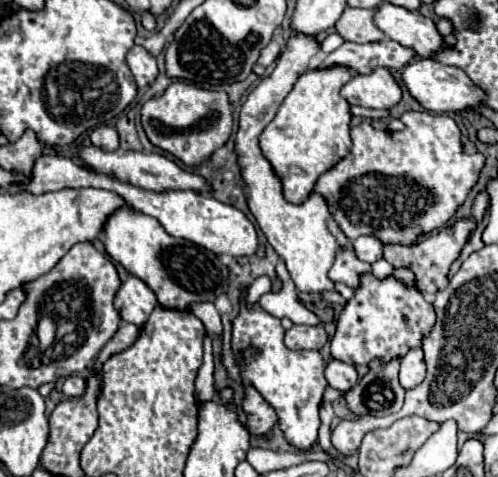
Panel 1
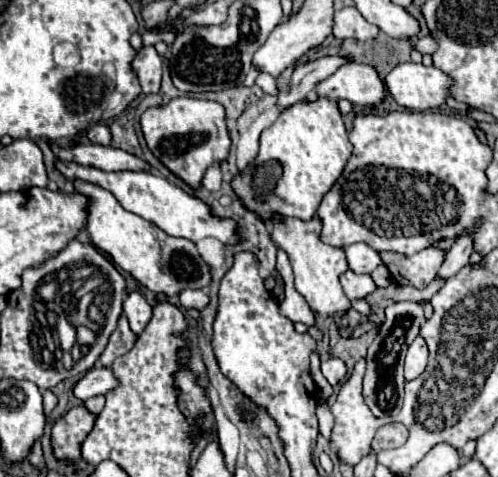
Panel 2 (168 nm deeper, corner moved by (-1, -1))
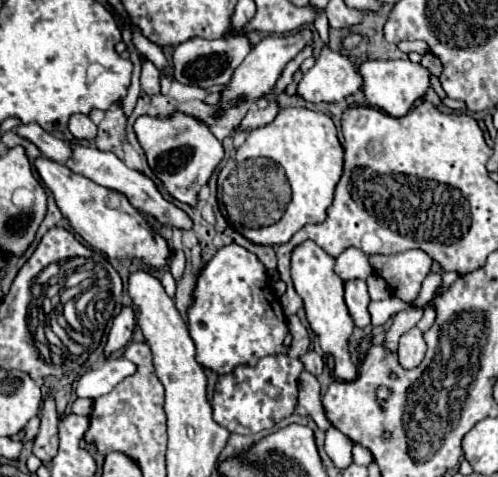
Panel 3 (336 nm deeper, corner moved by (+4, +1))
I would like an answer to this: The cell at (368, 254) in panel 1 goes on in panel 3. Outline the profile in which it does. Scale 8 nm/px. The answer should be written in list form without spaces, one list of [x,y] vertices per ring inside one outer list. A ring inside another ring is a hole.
[[[346,249],[340,257],[336,257],[336,267],[334,271],[338,273],[340,279],[352,281],[352,279],[368,279],[372,275],[368,257],[360,249]]]

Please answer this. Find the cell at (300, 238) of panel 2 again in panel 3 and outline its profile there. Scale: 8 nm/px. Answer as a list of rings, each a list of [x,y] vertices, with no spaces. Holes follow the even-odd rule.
[[[304,241],[292,253],[292,281],[296,293],[304,301],[306,319],[310,323],[310,329],[316,333],[322,351],[334,357],[334,377],[338,381],[354,381],[358,369],[352,363],[348,351],[348,339],[354,331],[354,323],[344,303],[344,281],[334,273],[334,259],[324,249],[320,249],[314,241]]]

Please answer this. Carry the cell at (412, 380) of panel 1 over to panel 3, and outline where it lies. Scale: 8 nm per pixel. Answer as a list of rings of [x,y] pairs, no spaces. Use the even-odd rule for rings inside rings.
[[[418,327],[406,331],[398,341],[398,359],[404,369],[418,367],[422,363],[422,357],[426,355],[426,343],[422,337],[422,331]]]

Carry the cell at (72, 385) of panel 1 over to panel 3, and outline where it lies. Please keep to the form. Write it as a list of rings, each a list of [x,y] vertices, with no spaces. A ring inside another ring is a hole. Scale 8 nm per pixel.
[[[116,357],[116,359],[106,359],[102,365],[88,369],[76,383],[76,395],[78,397],[88,397],[88,399],[98,399],[106,393],[110,393],[122,379],[130,377],[136,373],[136,365],[128,361],[126,357]]]

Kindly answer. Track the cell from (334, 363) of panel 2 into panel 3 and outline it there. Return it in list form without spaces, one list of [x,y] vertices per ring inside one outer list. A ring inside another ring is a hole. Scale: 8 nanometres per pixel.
[[[308,349],[308,351],[306,351],[304,355],[300,355],[298,359],[304,363],[304,369],[310,371],[310,373],[314,373],[314,375],[320,375],[322,369],[324,369],[324,361],[322,361],[322,357],[320,357],[314,349]]]

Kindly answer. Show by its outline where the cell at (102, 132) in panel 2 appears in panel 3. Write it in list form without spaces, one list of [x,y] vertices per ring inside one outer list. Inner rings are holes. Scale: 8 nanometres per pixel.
[[[76,113],[70,117],[68,121],[68,131],[76,137],[76,139],[94,139],[96,137],[96,125],[88,119],[88,115],[82,115],[82,113]]]

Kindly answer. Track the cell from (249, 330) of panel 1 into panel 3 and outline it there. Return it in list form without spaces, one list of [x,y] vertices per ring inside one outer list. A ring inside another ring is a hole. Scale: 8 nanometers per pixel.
[[[240,245],[222,247],[202,267],[186,315],[198,363],[218,375],[230,373],[236,365],[256,365],[264,355],[288,353],[288,347],[284,347],[286,315],[274,295],[266,267]]]

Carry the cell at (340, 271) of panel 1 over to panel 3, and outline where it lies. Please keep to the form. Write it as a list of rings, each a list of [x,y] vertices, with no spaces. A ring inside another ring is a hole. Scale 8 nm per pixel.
[[[346,281],[346,305],[350,311],[350,317],[356,327],[370,325],[370,313],[368,313],[368,287],[364,281]]]

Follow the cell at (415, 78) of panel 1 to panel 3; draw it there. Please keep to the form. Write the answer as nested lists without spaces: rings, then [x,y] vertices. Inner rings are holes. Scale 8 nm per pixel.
[[[364,59],[358,67],[358,75],[362,77],[362,91],[366,101],[392,115],[392,117],[402,117],[406,115],[412,105],[424,97],[426,89],[430,87],[430,73],[428,69],[424,69],[420,63],[412,63],[408,59],[388,59],[388,61],[380,61],[380,59]]]

